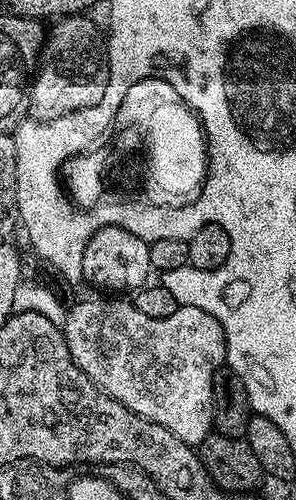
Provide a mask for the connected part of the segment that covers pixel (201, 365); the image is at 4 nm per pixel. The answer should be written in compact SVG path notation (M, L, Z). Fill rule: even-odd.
M102 296L106 298L90 298L87 302L78 302L74 307L70 306L66 311L66 323L60 327L63 334L66 335L66 343L68 344L68 352L72 356L72 360L80 368L80 372L88 375L96 385L98 385L105 394L112 396L116 400L120 400L120 404L124 404L124 408L128 408L132 412L136 412L140 416L144 416L148 420L152 420L162 427L168 428L168 432L172 432L172 436L176 436L181 442L186 442L189 446L197 447L212 433L214 417L212 416L212 384L214 383L214 373L223 369L226 360L226 337L222 331L222 326L212 316L208 316L208 312L200 312L200 308L192 308L191 306L179 306L176 312L172 312L172 316L164 316L163 318L149 318L144 316L144 312L140 312L140 308L134 306L133 301L113 302L113 297Z

